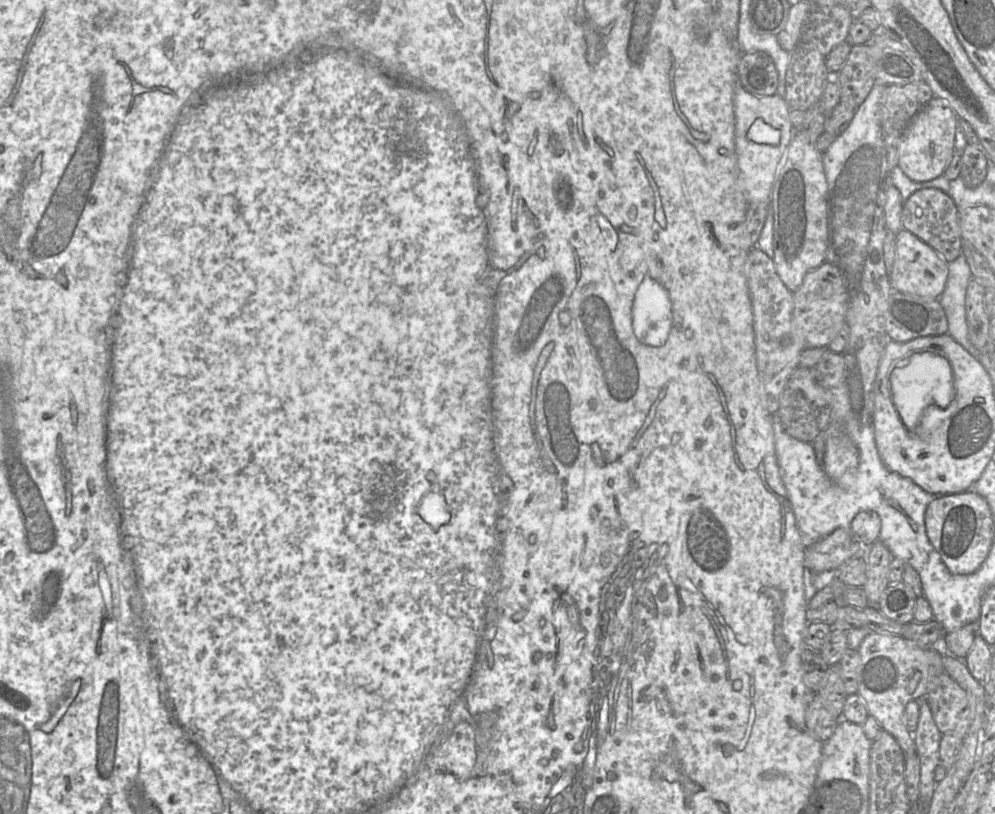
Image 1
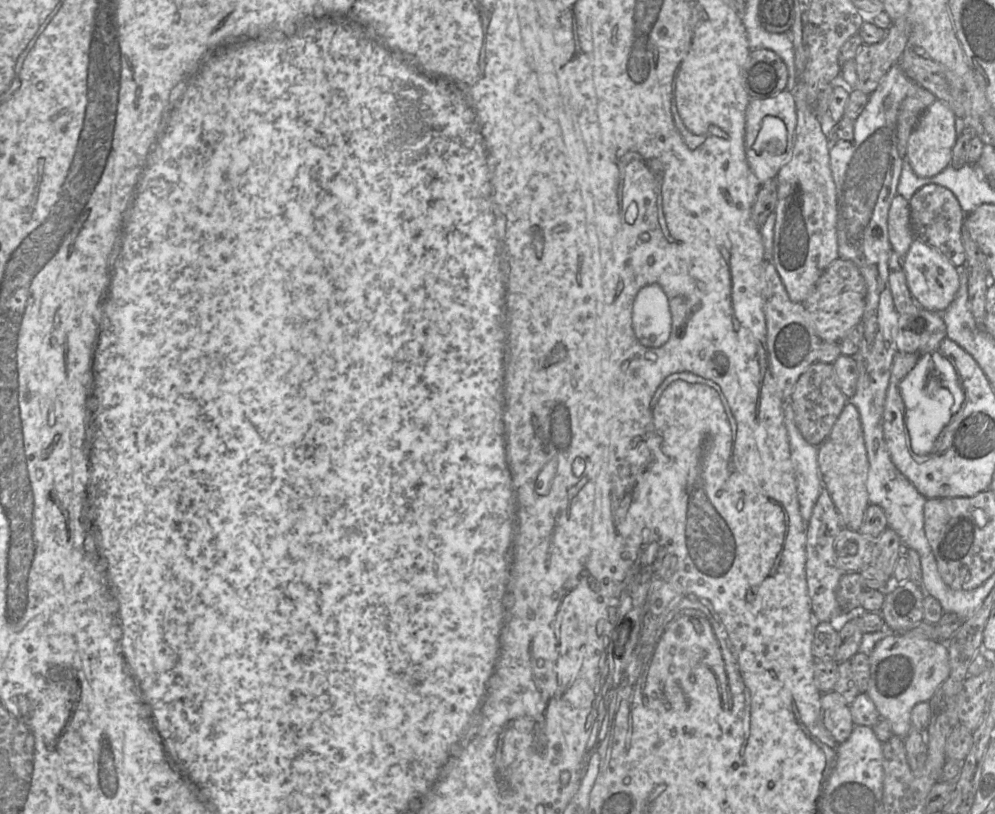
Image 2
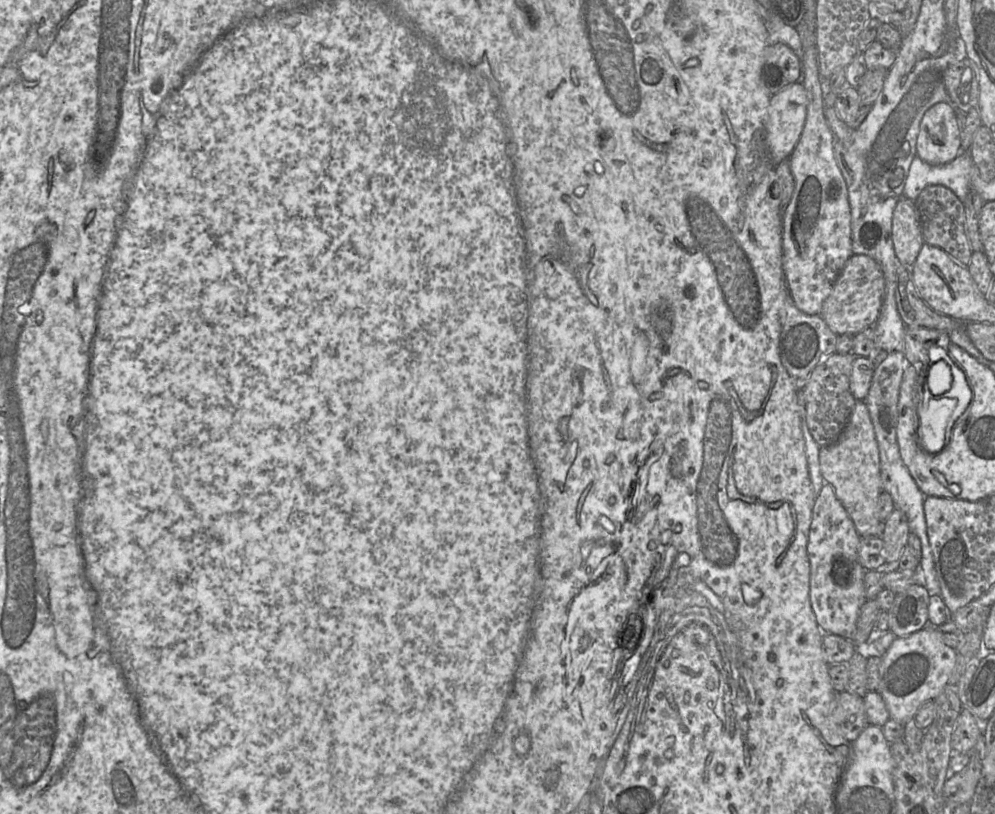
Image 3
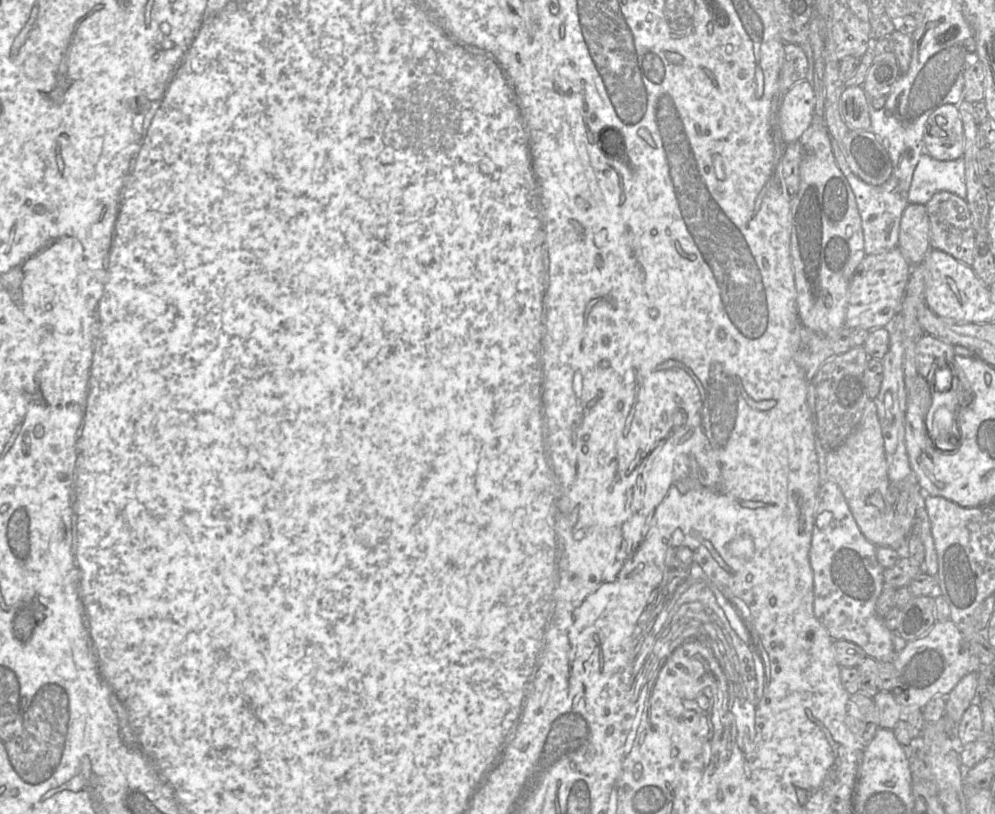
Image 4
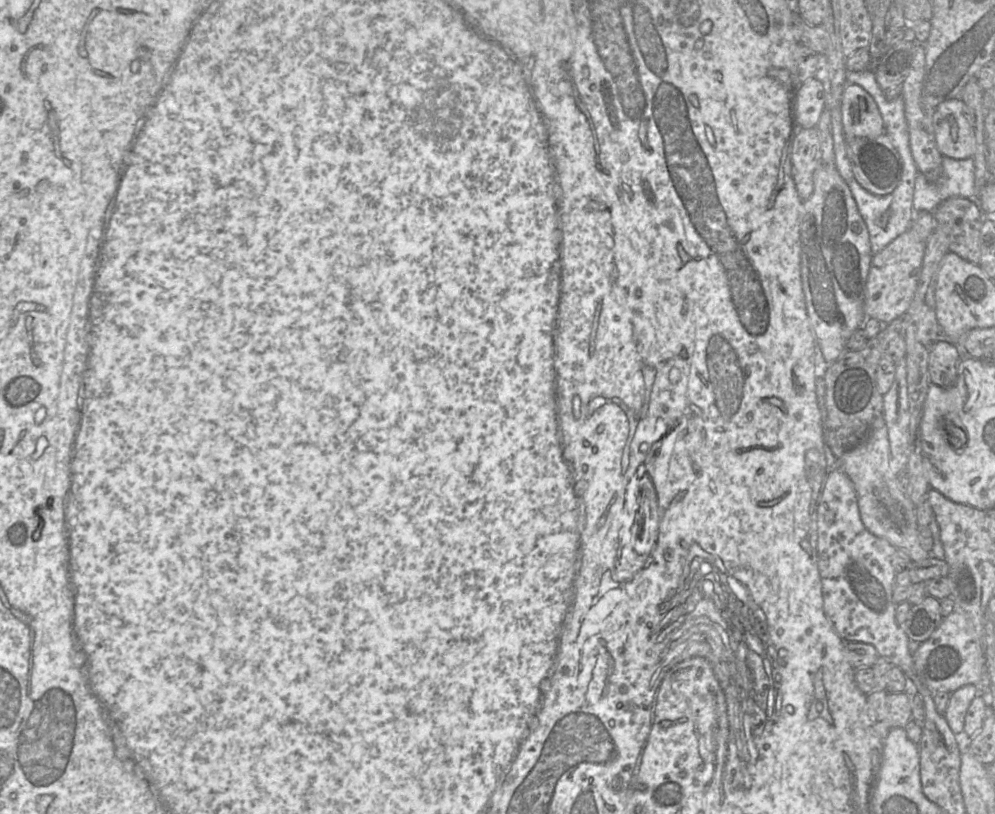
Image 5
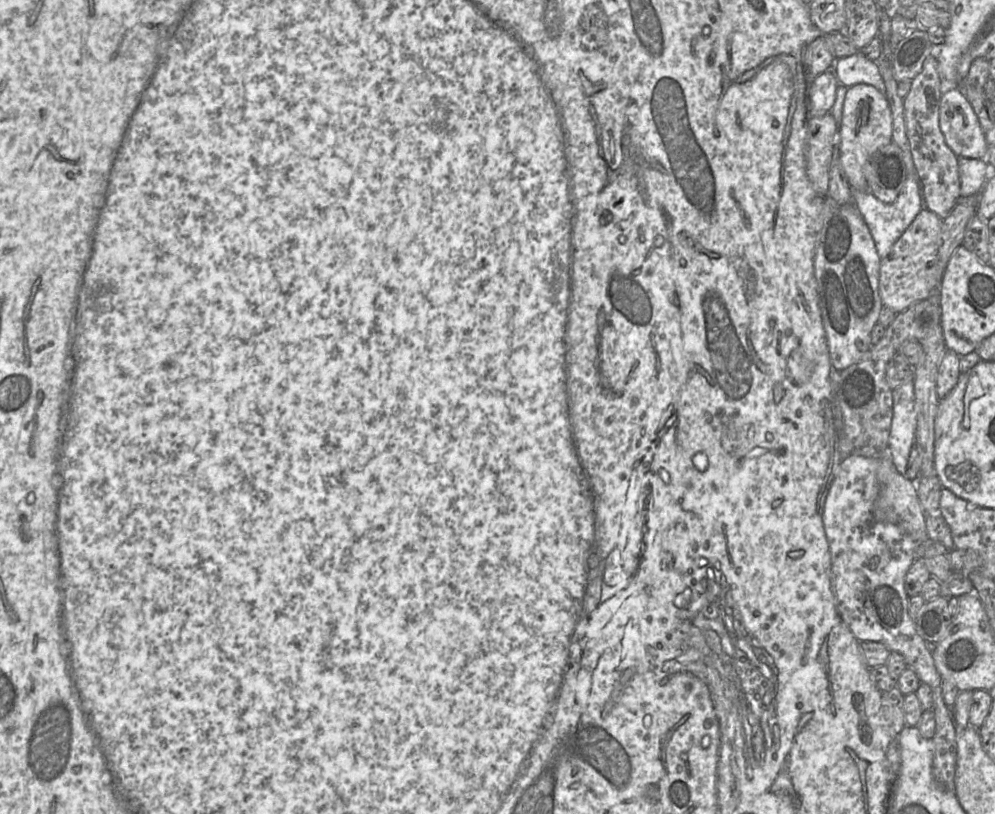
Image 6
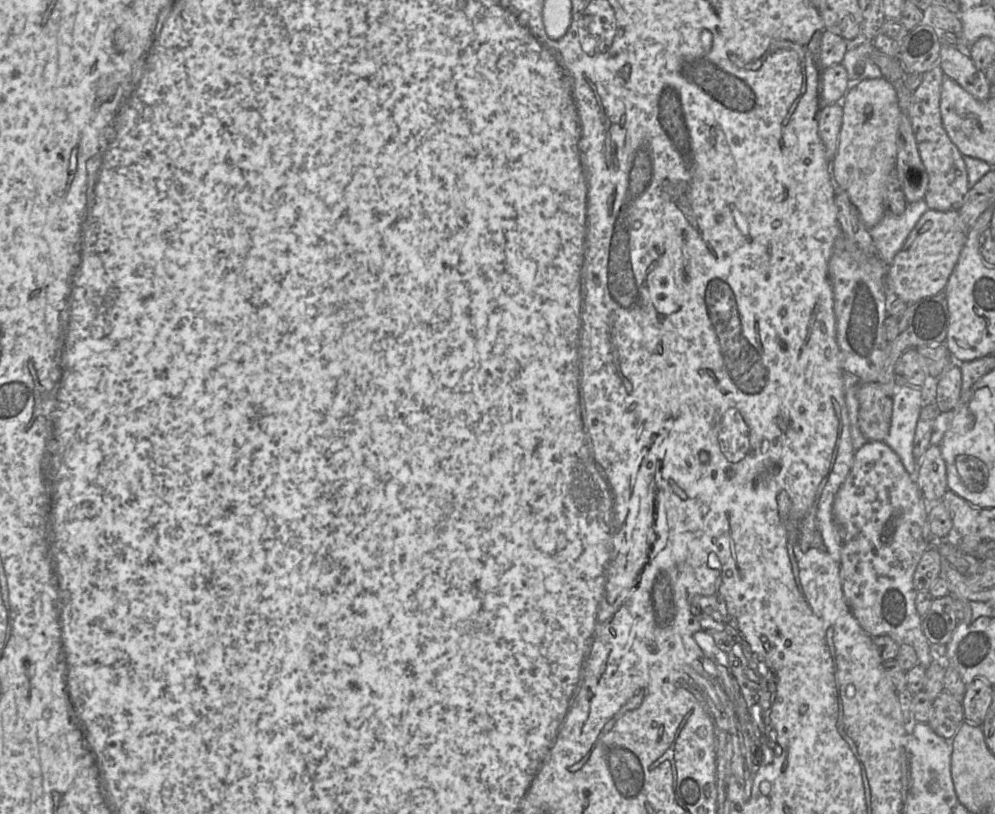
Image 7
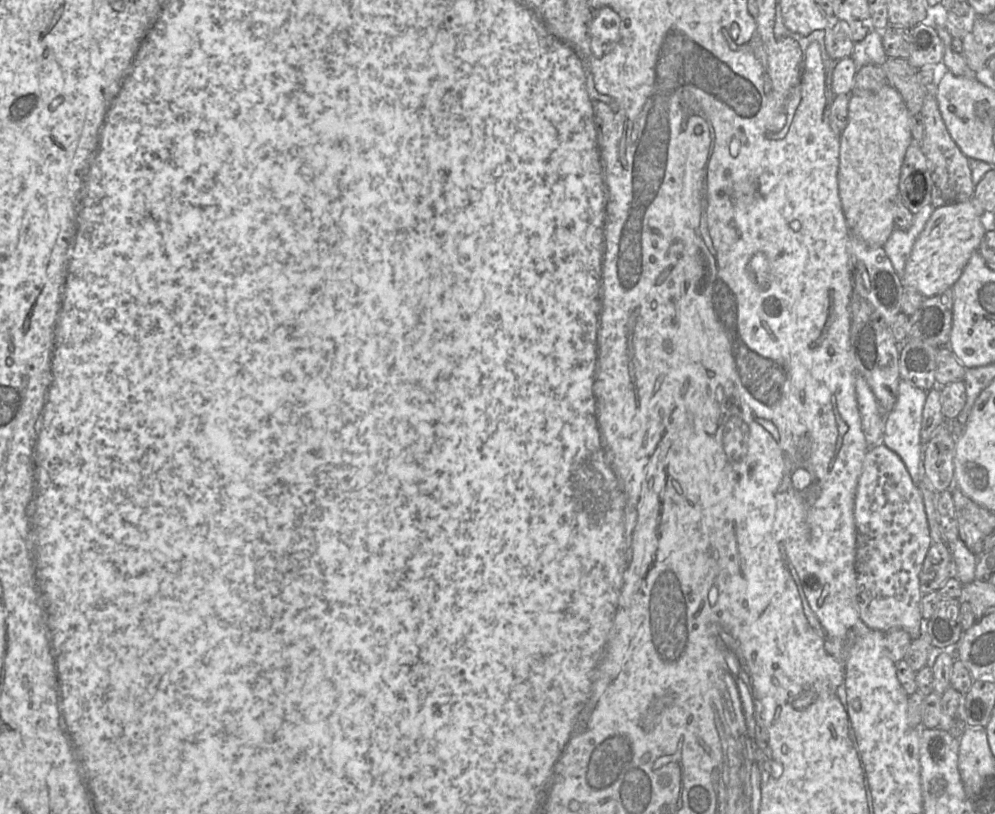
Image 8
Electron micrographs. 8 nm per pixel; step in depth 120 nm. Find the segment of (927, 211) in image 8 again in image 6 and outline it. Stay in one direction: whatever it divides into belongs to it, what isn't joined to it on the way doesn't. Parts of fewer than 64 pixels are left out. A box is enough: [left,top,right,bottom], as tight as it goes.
[852,167,924,259]

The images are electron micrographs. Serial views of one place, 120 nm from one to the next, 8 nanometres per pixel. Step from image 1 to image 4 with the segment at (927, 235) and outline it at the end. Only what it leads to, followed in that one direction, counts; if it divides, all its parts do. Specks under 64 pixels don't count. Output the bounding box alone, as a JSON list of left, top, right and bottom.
[925,191,976,266]

